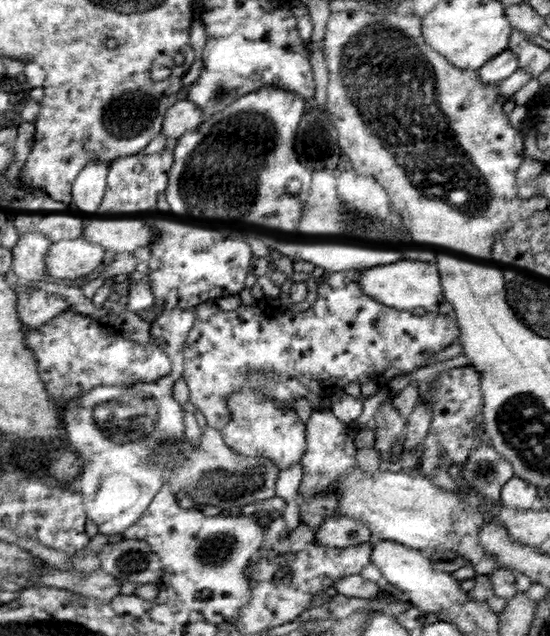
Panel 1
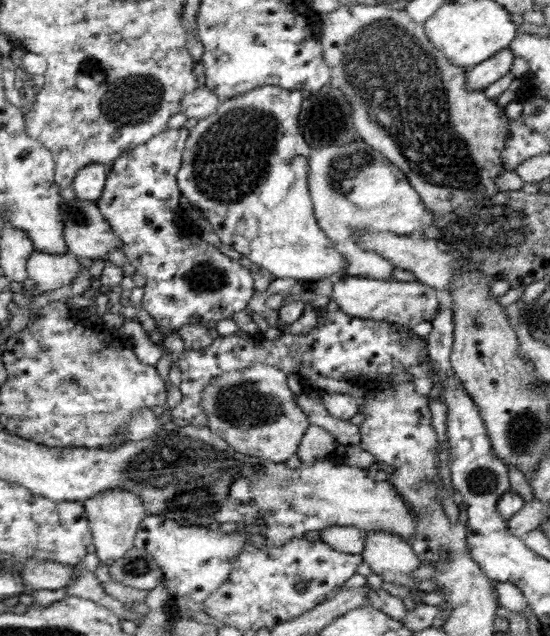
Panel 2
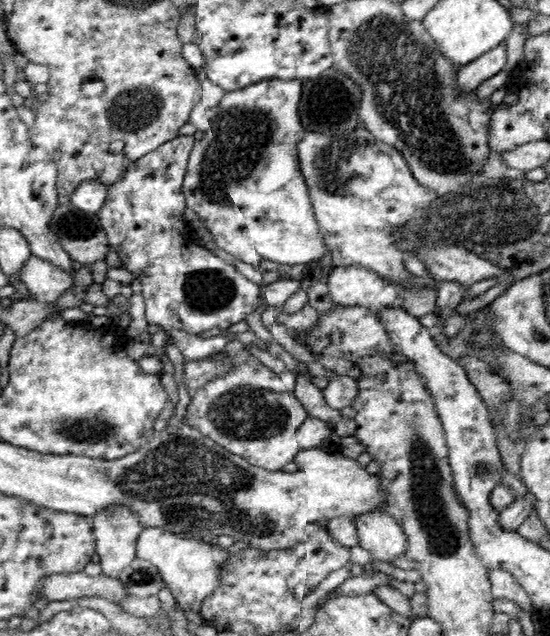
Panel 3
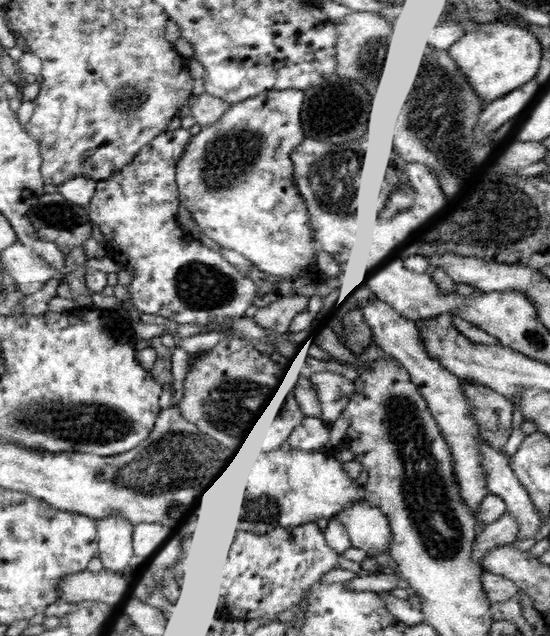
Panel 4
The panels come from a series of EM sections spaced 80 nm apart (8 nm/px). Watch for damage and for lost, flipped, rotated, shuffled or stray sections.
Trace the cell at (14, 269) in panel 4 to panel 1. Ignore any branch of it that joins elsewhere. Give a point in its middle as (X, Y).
(78, 258)

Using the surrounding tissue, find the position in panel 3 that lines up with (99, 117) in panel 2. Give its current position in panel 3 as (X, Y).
(101, 127)

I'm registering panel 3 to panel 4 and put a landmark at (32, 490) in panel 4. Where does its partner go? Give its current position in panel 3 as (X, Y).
(30, 494)

